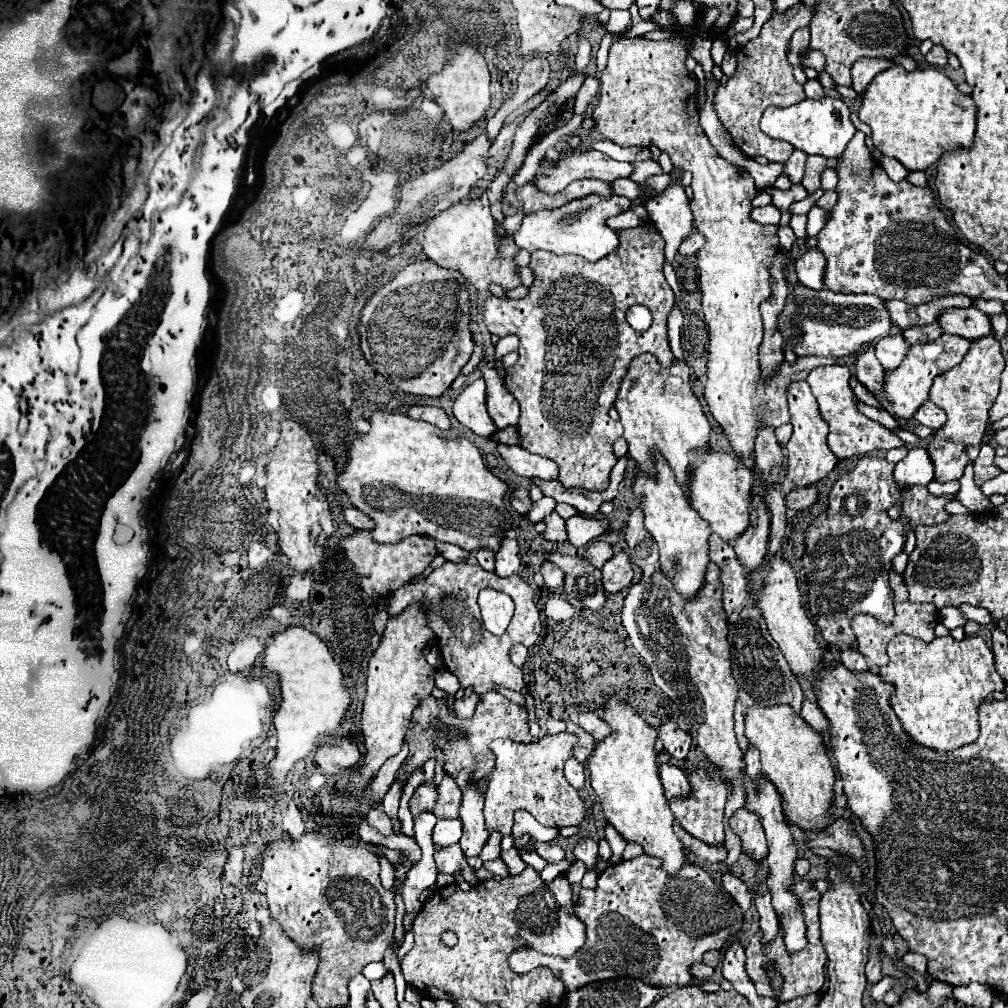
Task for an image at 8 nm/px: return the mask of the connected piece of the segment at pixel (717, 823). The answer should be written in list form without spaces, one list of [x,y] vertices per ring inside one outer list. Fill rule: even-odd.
[[[698,770],[688,774],[690,780],[690,794],[686,798],[672,798],[670,800],[670,810],[676,818],[676,822],[694,838],[710,844],[710,846],[720,846],[724,842],[724,826],[722,826],[722,816],[724,816],[724,804],[730,794],[730,786],[724,784],[724,780],[714,780],[712,776],[700,776]]]

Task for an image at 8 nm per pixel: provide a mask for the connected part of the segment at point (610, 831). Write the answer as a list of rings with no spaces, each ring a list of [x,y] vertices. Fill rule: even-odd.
[[[606,824],[604,826],[604,840],[610,844],[610,848],[612,848],[612,858],[610,858],[610,864],[616,864],[616,862],[620,862],[622,860],[622,852],[624,852],[624,848],[626,848],[626,840],[614,830],[614,826],[610,826],[610,824]]]

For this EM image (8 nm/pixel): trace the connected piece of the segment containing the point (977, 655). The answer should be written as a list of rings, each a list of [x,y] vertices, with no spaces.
[[[898,634],[888,642],[890,662],[880,668],[880,678],[896,686],[892,708],[902,718],[906,732],[922,746],[954,750],[978,738],[978,706],[1006,682],[994,668],[994,656],[980,636],[954,640],[952,636],[922,642]]]

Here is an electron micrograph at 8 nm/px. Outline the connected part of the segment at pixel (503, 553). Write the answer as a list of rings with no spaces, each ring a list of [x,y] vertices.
[[[504,538],[500,542],[500,548],[496,550],[496,566],[494,572],[498,576],[510,576],[520,568],[520,558],[518,558],[518,542],[512,538]]]

